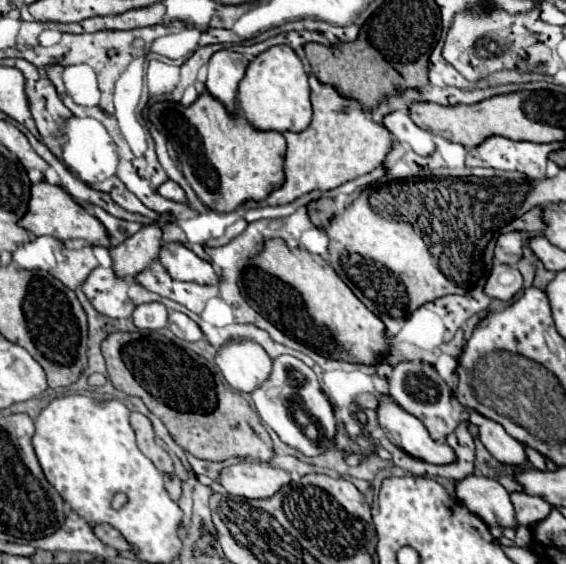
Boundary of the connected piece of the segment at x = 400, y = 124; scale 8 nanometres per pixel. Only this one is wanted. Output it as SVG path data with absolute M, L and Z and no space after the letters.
M392 111L384 115L384 127L396 137L398 143L408 145L418 155L430 155L434 151L432 133L420 129L408 113L404 111Z

